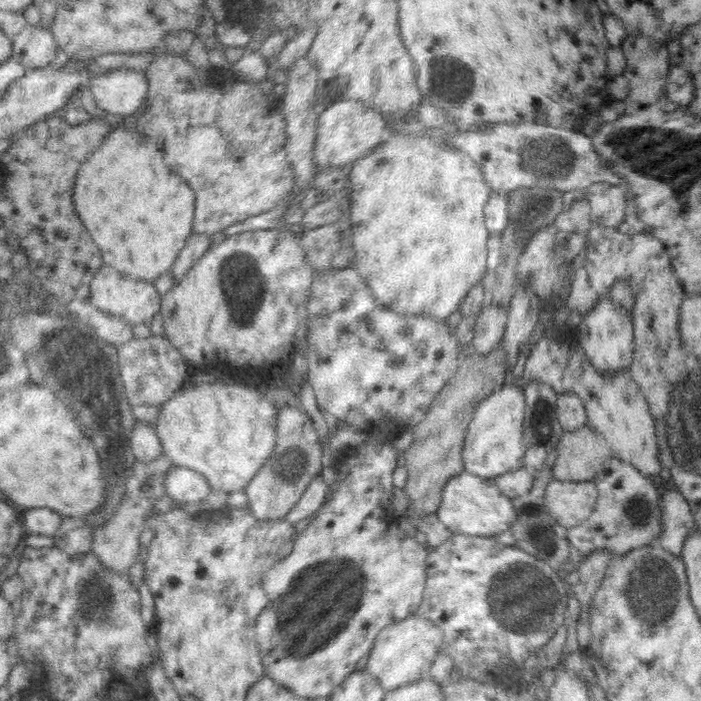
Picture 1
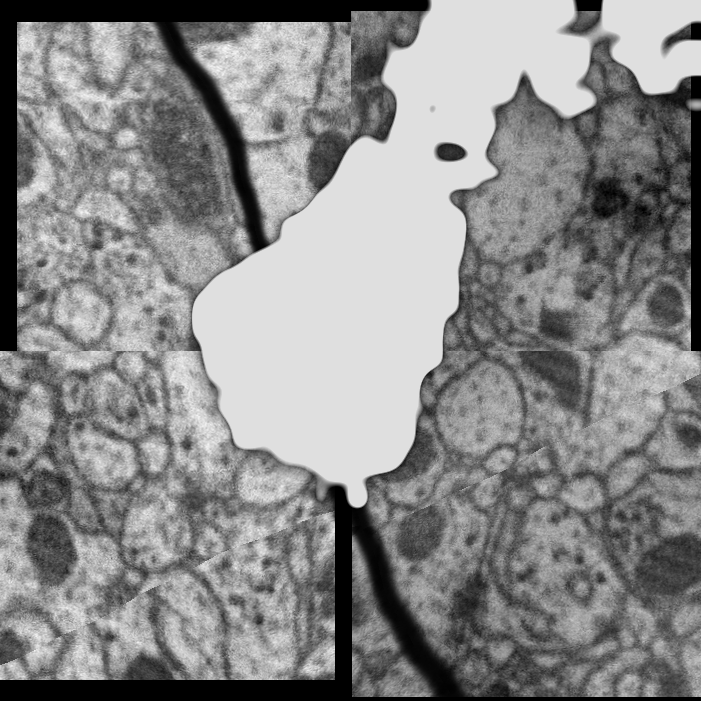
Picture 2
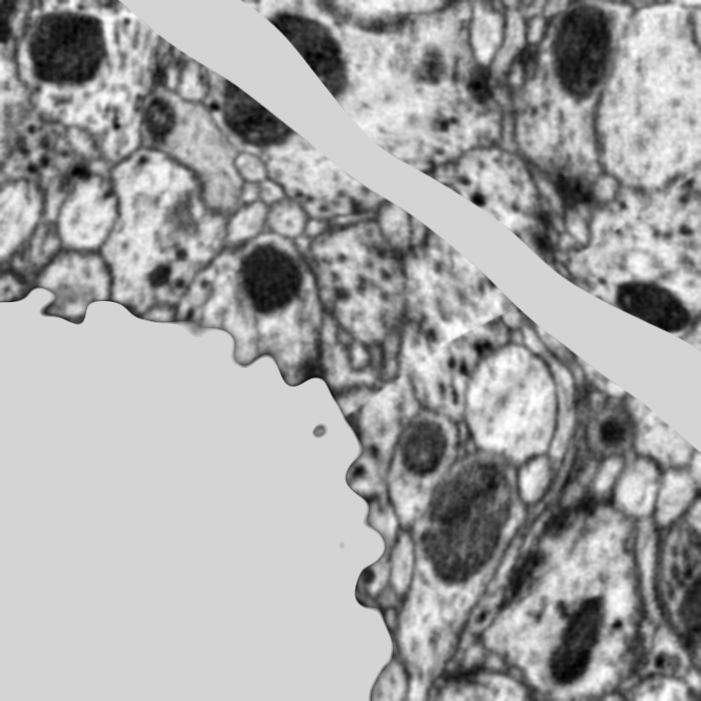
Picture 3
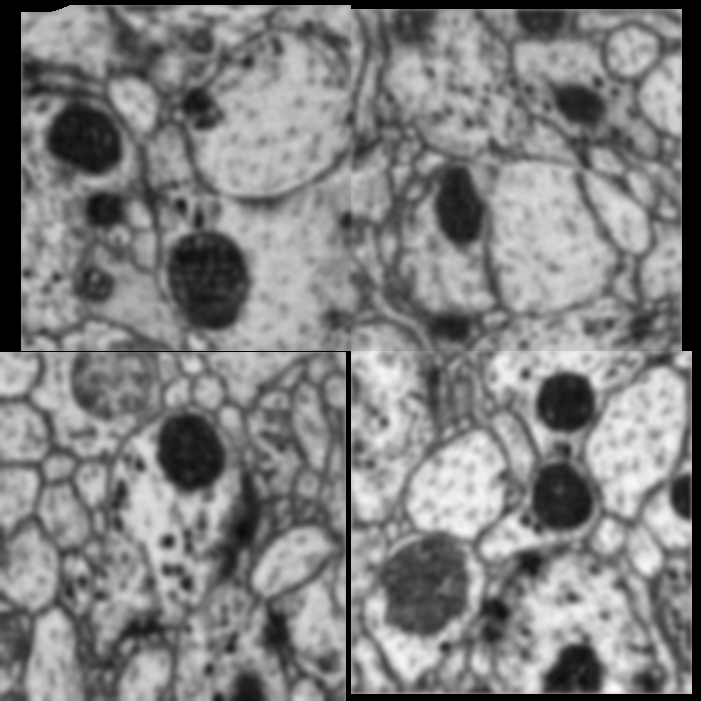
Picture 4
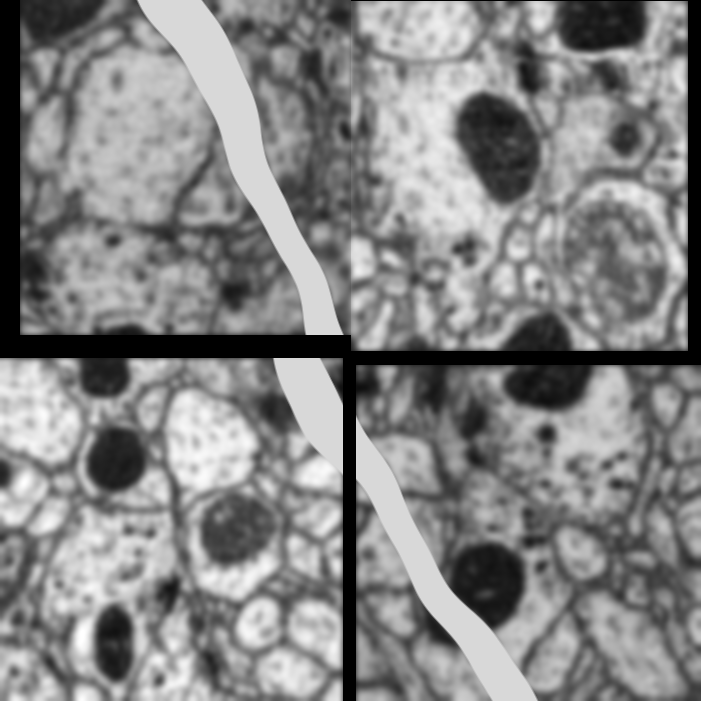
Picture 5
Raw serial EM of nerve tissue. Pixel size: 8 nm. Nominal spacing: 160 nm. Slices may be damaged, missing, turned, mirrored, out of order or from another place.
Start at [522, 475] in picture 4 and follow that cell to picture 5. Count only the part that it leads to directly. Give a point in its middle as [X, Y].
[150, 410]

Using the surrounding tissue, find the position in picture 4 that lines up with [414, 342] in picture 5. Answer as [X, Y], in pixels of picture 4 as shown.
[294, 436]

